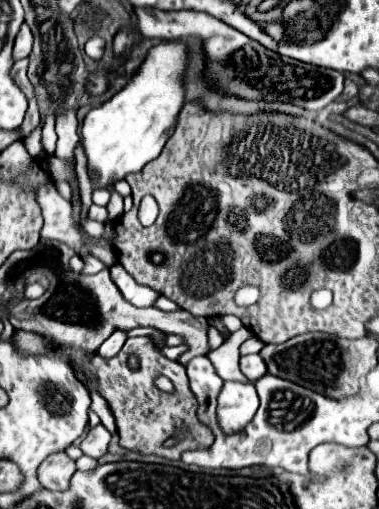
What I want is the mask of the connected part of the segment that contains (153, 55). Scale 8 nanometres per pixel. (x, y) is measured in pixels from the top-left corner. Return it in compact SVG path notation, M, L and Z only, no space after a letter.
M183 42L159 44L149 50L139 72L133 76L133 80L121 92L117 92L111 100L93 108L85 116L83 126L81 126L81 142L79 144L87 156L87 172L93 178L93 188L107 188L107 186L115 184L117 180L125 180L127 174L141 172L141 168L147 162L151 162L157 154L161 154L167 138L175 130L177 114L183 106L181 78L183 78L185 66L187 66L187 50L185 50Z

